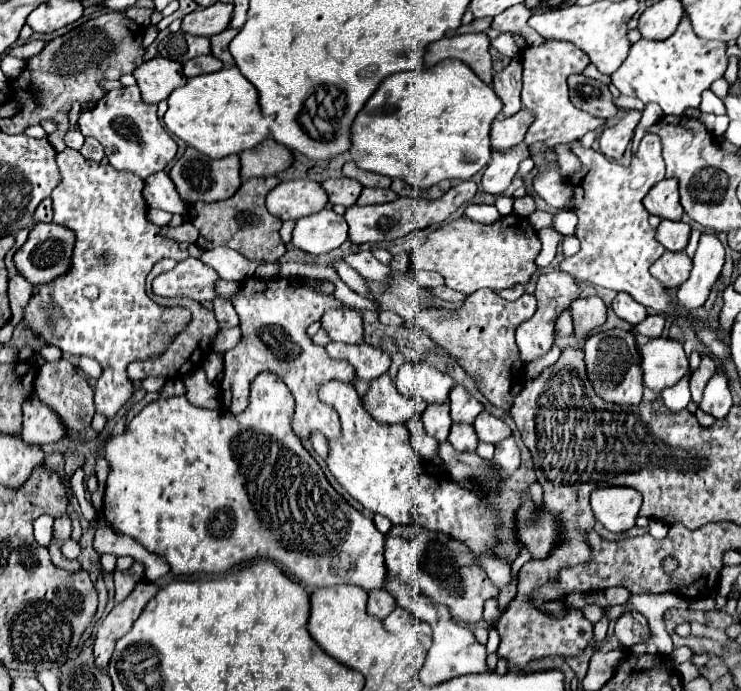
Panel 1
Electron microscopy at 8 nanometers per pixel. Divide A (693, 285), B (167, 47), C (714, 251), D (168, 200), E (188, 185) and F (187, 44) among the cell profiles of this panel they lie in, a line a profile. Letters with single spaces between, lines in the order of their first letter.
A C
B F
D
E

